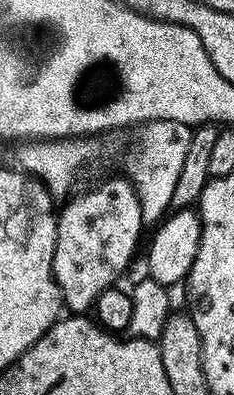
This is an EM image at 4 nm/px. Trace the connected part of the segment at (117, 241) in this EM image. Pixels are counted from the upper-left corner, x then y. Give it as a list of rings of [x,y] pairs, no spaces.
[[[126,177],[107,178],[88,190],[80,189],[74,196],[62,203],[55,224],[55,251],[53,252],[53,276],[59,289],[59,296],[64,307],[72,315],[83,316],[94,307],[97,296],[111,286],[116,285],[119,277],[127,270],[127,265],[135,258],[135,249],[139,246],[139,237],[143,234],[145,223],[137,192],[131,187]]]

